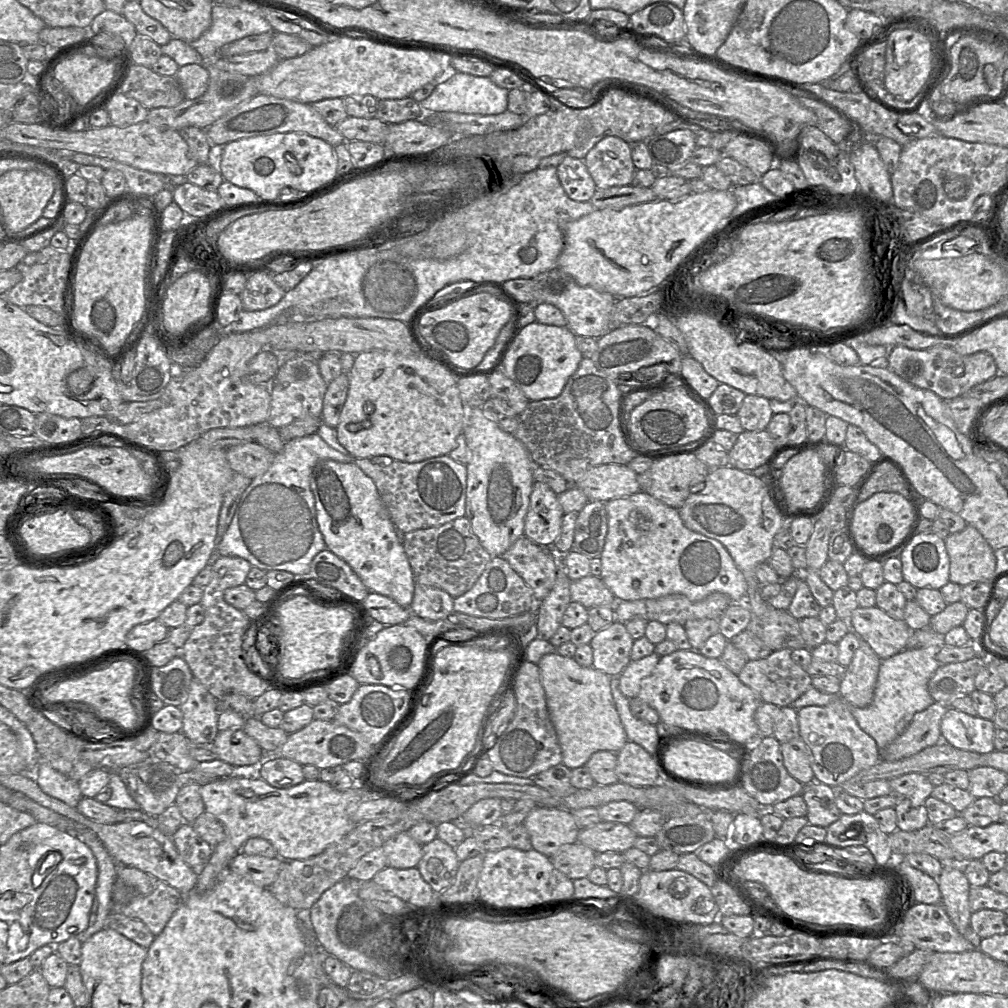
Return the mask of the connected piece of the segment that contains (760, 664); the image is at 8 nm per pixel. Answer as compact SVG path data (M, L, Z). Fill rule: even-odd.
M784 648L772 651L767 657L748 660L740 673L739 680L755 691L762 702L779 707L791 706L792 703L812 687L812 677L791 658L792 649Z

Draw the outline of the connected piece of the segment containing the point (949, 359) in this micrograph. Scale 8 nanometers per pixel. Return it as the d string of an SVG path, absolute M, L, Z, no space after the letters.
M895 346L889 350L887 367L910 384L928 389L943 400L958 397L997 374L997 366L990 353L979 351L970 355L960 355L948 346L933 346L926 349Z

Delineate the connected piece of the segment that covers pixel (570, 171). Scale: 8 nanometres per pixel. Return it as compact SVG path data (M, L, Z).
M566 157L557 166L557 175L565 193L574 201L589 202L597 190L584 159Z

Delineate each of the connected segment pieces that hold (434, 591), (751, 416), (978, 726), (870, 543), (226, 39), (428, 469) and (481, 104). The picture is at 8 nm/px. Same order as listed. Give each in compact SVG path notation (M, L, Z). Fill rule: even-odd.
M415 582L410 611L423 619L437 621L454 612L454 598L444 590Z
M746 395L736 415L744 430L762 431L767 428L773 412L769 399L757 395Z
M948 707L940 722L941 741L955 748L990 753L995 750L995 726L992 720L968 715L955 708Z
M878 492L862 501L851 519L851 530L859 547L868 554L882 554L904 538L912 519L909 502L902 493Z
M213 5L209 29L197 40L188 43L210 63L220 56L220 48L246 36L274 32L269 22L252 9Z
M448 455L416 463L388 457L356 458L354 463L374 481L394 526L402 533L438 527L465 516L466 465Z
M456 72L455 74L446 74L442 79L432 83L435 83L432 94L427 99L419 102L425 112L496 115L507 110L509 90L497 86L491 81L490 77Z

